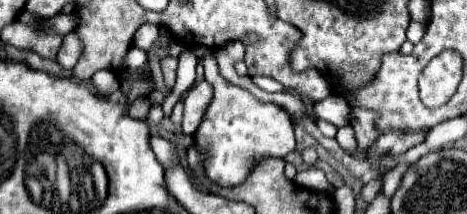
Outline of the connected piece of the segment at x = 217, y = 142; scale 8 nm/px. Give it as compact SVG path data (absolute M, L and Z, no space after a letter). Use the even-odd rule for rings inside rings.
M213 54L203 60L203 66L205 80L215 88L215 94L207 108L205 120L193 138L203 148L207 176L213 178L213 182L221 182L221 186L237 186L245 182L257 160L265 156L285 158L295 148L293 124L281 106L259 102L251 92L223 80Z

